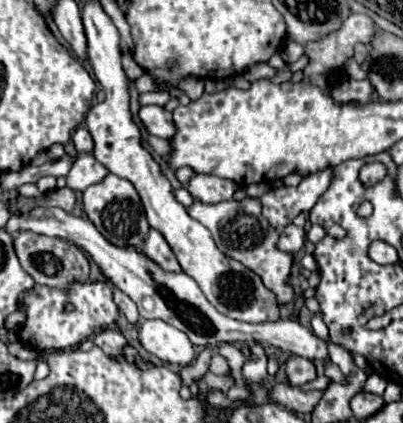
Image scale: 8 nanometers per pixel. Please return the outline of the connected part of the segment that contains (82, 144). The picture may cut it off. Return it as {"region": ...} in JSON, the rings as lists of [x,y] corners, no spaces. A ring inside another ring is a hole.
{"region":[[[81,125],[81,127],[75,131],[73,143],[75,143],[77,153],[89,153],[89,151],[93,151],[93,139],[91,139],[91,133],[87,131],[85,125]]]}

